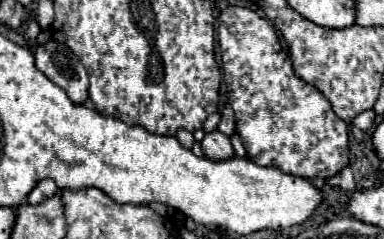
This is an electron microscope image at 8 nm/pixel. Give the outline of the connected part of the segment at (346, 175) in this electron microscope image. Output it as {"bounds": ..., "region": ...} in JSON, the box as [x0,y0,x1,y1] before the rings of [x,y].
{"bounds":[326,167,358,193],"region":[[[344,167],[338,175],[328,177],[326,183],[328,183],[328,185],[338,185],[338,187],[342,187],[346,193],[352,193],[352,191],[358,189],[358,185],[356,185],[356,181],[354,181],[354,175],[352,175],[352,169],[350,169],[350,167]]]}

